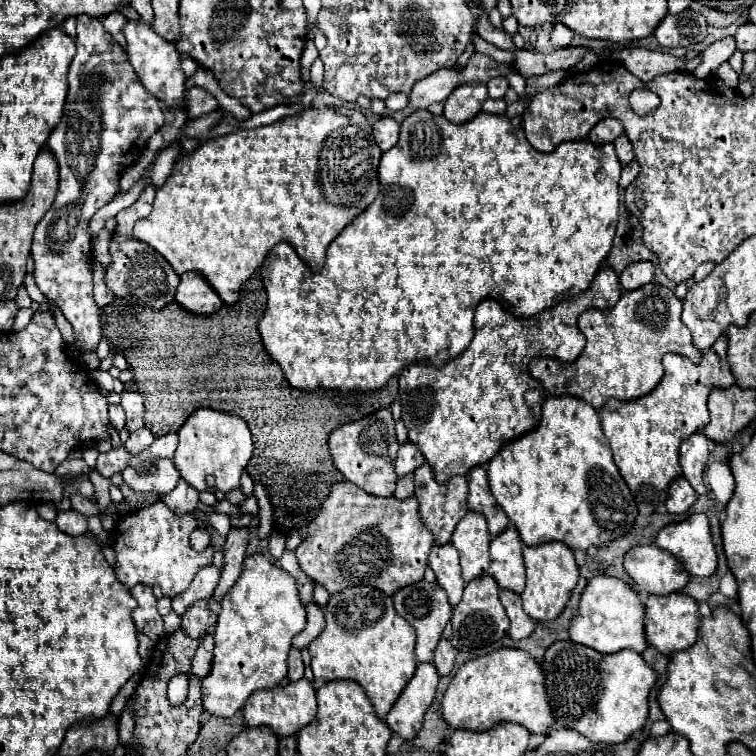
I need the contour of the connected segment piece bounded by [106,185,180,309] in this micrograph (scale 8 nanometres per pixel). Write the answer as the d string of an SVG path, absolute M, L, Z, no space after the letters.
M146 187L144 193L140 195L140 199L128 207L126 211L120 211L116 215L116 231L112 235L112 243L110 243L110 253L112 253L112 265L106 271L106 285L108 289L114 293L114 297L120 297L132 305L144 305L144 307L152 307L152 309L162 309L168 303L174 301L174 293L178 287L180 277L176 275L176 271L168 265L168 261L164 261L164 257L160 257L160 253L156 253L150 245L140 243L132 237L132 230L135 223L140 217L146 217L152 211L152 201L154 201L154 187Z

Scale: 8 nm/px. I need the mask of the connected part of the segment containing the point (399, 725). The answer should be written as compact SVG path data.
M432 663L418 665L414 677L384 719L390 725L390 731L398 733L406 741L412 741L416 737L424 721L424 713L434 701L438 679L438 671Z

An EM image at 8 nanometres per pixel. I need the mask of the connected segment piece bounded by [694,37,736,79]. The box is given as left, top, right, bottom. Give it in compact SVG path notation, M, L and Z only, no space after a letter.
M724 37L716 43L712 43L704 53L702 53L702 61L696 67L694 75L698 79L704 79L708 75L712 75L722 63L726 63L730 59L730 55L736 51L736 41L734 37Z

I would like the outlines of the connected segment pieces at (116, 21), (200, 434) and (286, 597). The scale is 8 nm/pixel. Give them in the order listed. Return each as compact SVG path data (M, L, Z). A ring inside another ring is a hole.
M110 13L104 19L104 29L122 45L122 49L126 49L126 45L124 45L124 33L122 33L124 25L126 25L126 17L122 13Z
M198 409L178 431L178 449L174 465L180 477L196 491L232 491L240 487L242 471L252 457L252 435L248 425L230 413Z
M256 553L244 559L242 573L234 587L224 595L222 609L218 615L216 631L214 631L214 663L212 671L206 679L202 679L202 701L204 709L210 715L218 717L232 717L236 711L240 711L246 703L246 699L258 691L258 689L272 689L286 677L286 659L288 651L292 647L292 637L298 635L306 625L306 609L298 595L298 585L292 575L288 575L284 569L272 565L264 555Z

